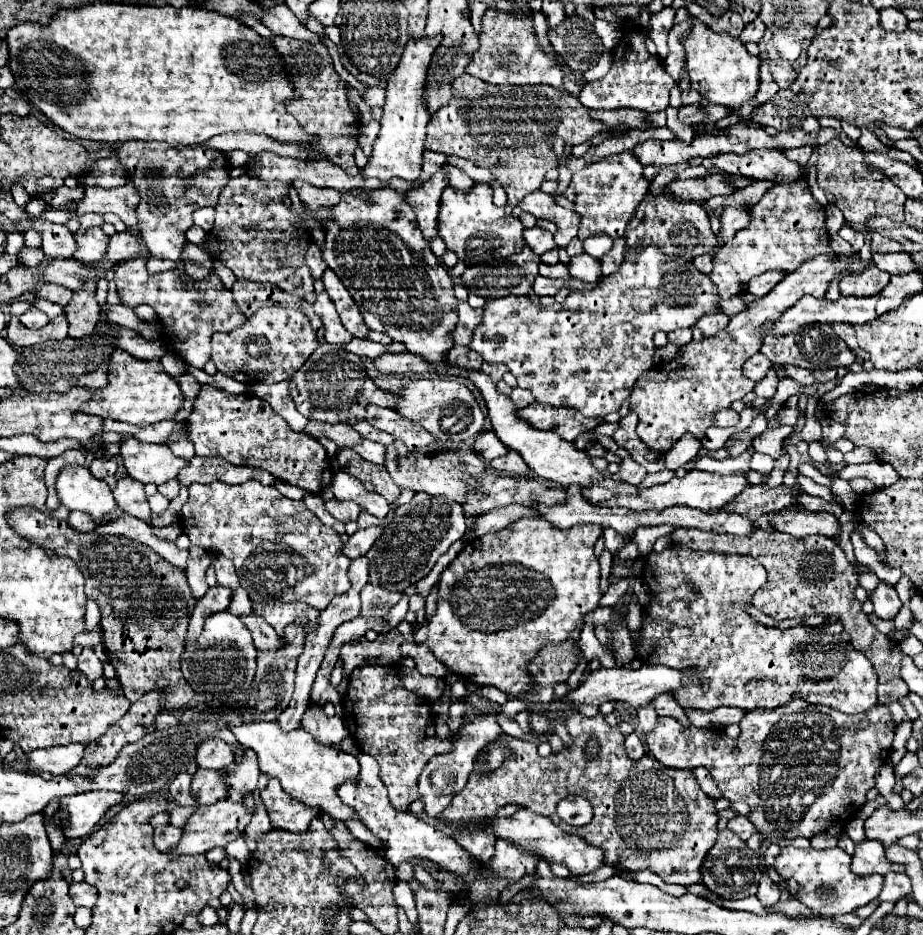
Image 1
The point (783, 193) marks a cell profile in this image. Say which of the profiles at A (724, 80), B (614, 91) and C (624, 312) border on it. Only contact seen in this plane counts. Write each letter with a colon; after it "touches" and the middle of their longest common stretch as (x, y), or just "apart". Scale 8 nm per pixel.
A: apart
B: apart
C: touches (714, 287)

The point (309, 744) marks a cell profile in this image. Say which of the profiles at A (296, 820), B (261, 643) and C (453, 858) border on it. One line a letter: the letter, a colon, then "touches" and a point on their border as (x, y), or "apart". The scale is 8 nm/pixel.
A: touches (292, 796)
B: apart
C: touches (345, 782)

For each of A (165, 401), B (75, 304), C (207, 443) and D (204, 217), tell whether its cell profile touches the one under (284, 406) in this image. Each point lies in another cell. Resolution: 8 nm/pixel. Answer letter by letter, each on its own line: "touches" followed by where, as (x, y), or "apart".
A: apart
B: apart
C: touches (275, 411)
D: apart

